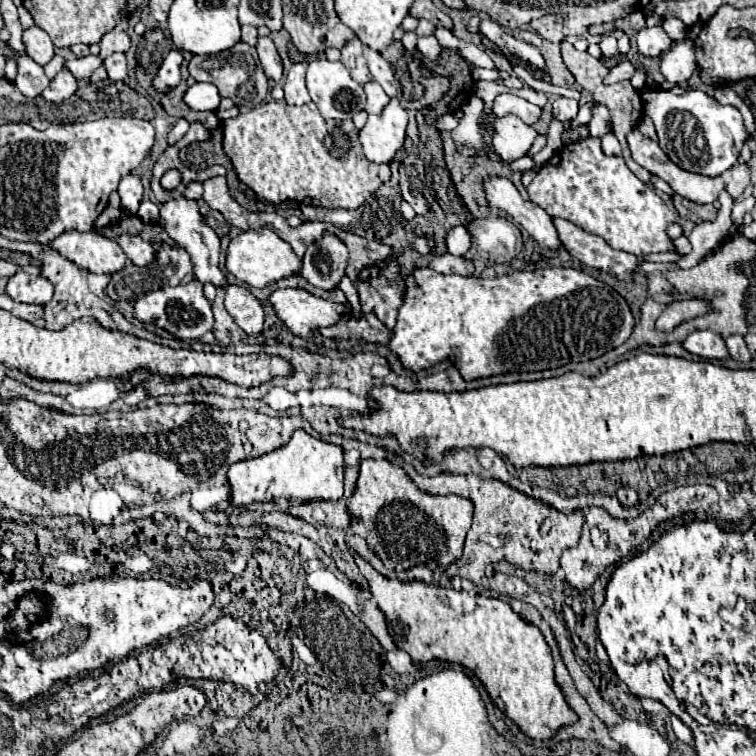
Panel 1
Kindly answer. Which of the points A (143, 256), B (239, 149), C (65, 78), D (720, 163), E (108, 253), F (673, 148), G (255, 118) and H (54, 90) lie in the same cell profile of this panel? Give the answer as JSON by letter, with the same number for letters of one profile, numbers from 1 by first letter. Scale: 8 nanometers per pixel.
{"A":1,"B":2,"C":3,"D":4,"E":5,"F":4,"G":2,"H":3}

